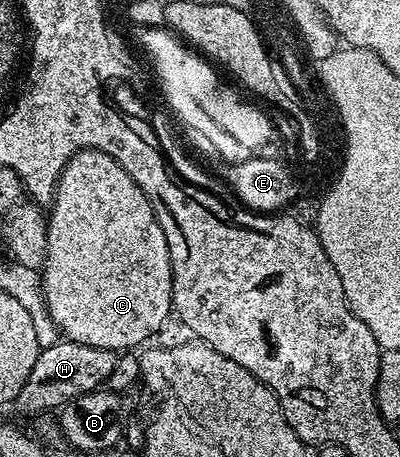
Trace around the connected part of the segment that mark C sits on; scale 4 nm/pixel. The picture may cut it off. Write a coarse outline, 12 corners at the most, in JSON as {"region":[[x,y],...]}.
{"region":[[77,149],[46,214],[45,306],[128,352],[172,308],[154,208]]}

